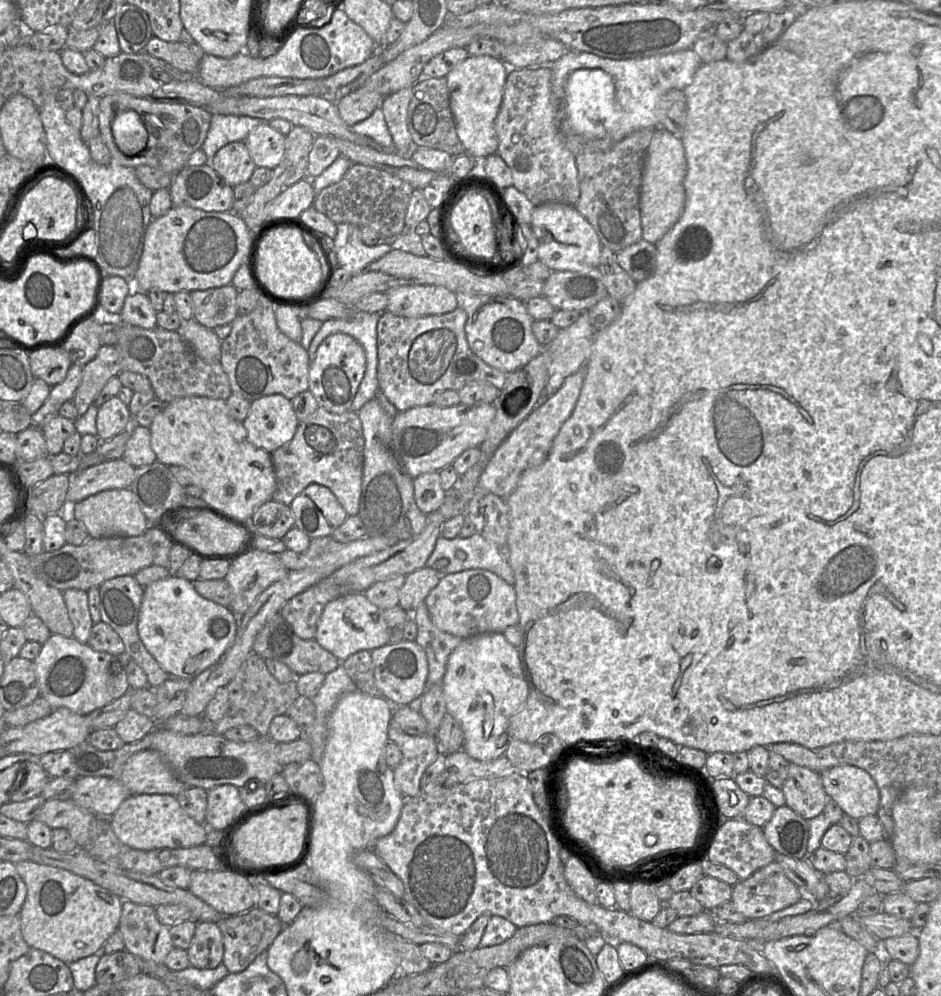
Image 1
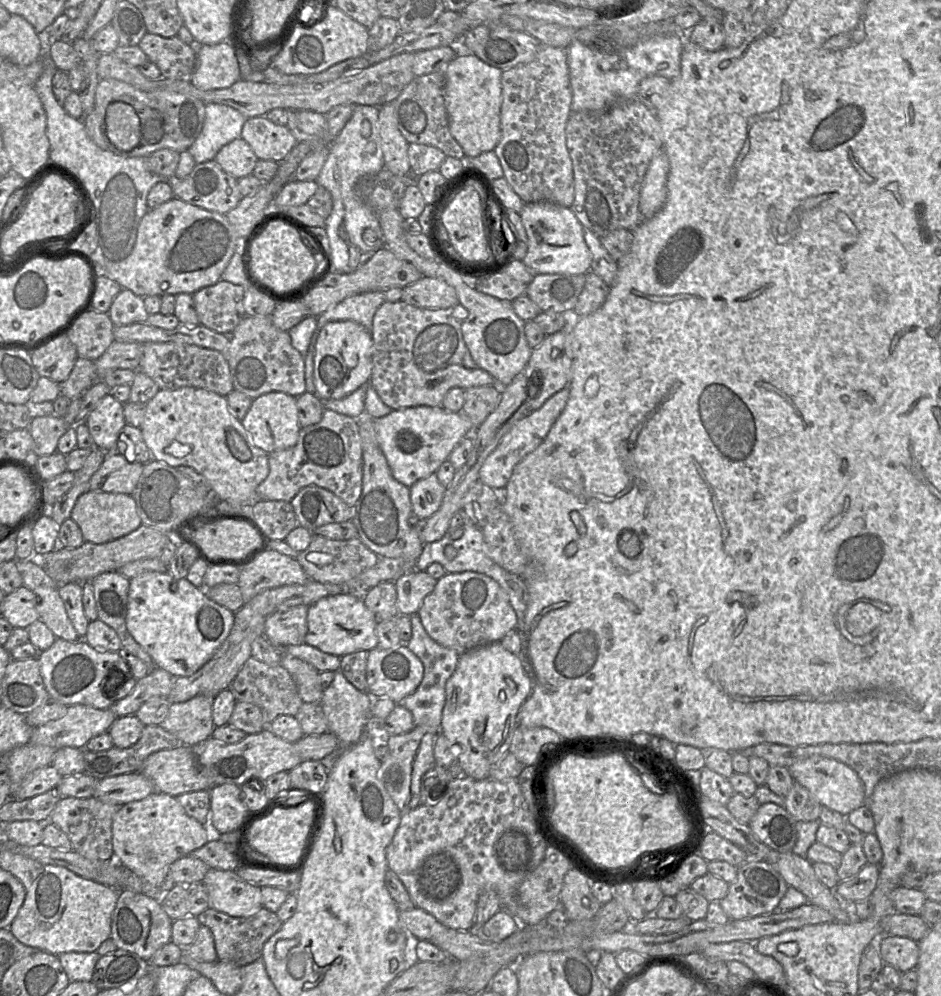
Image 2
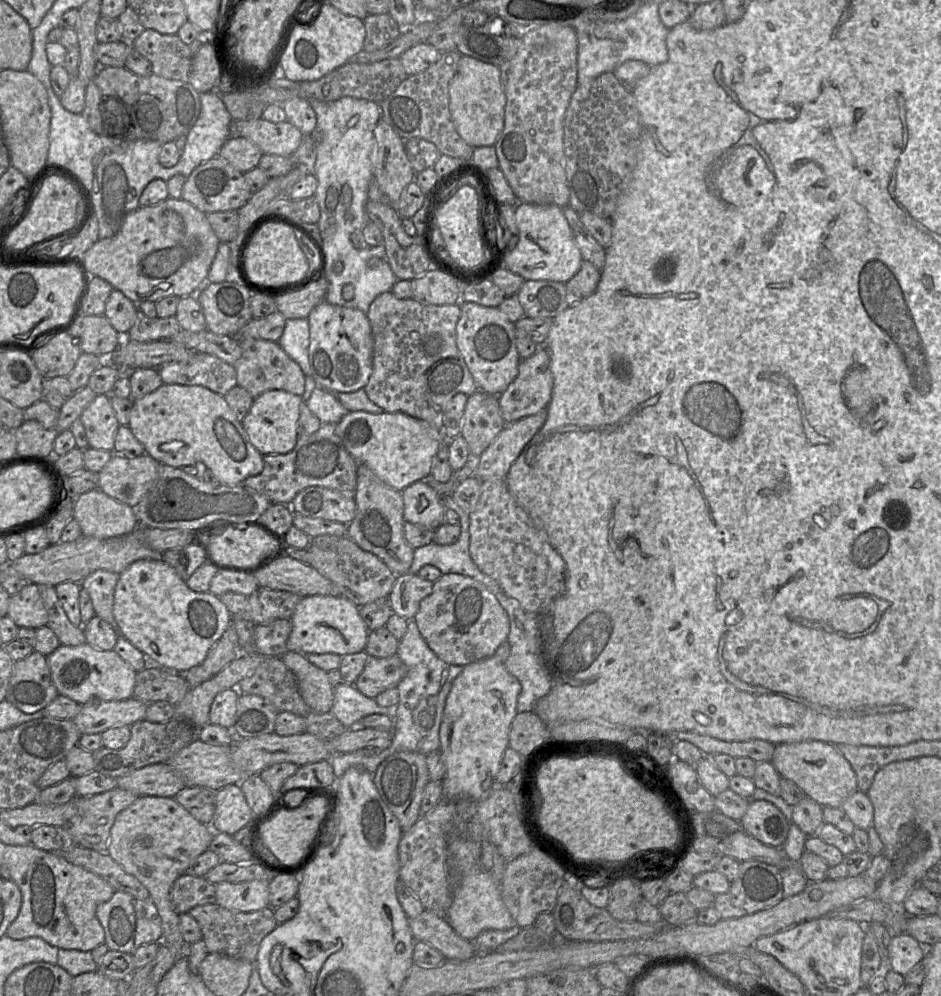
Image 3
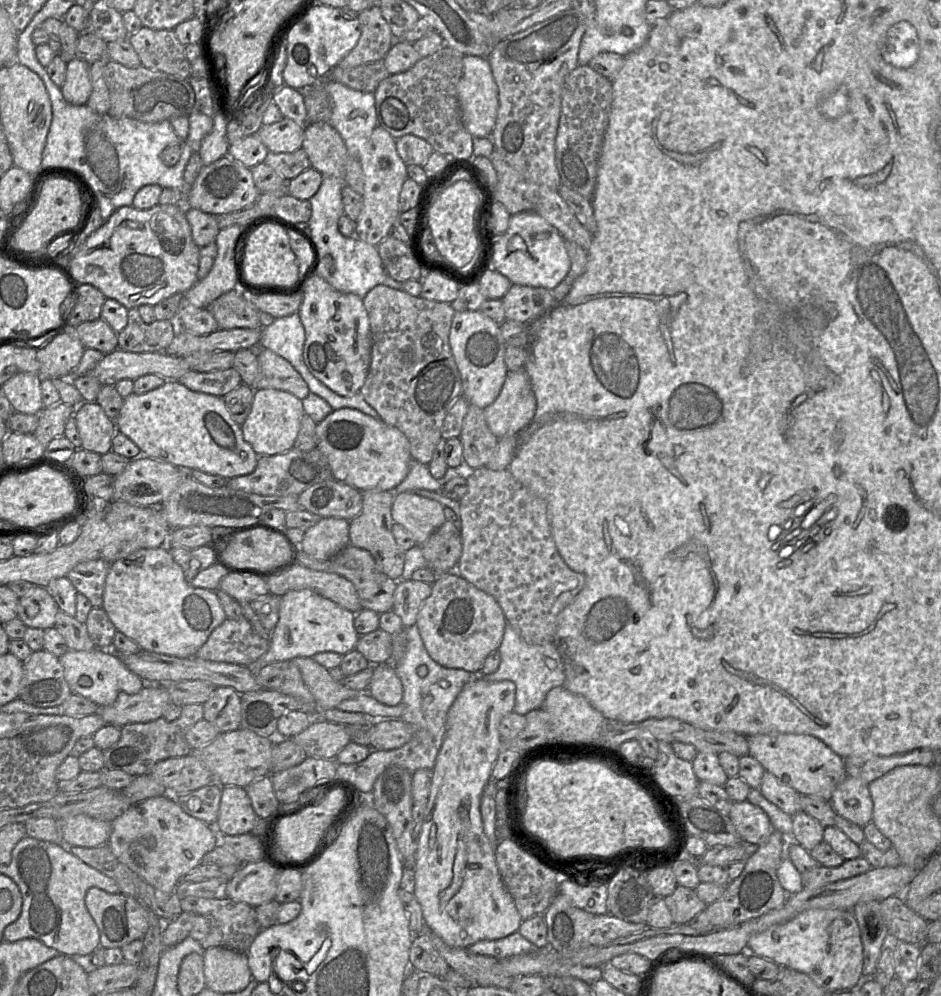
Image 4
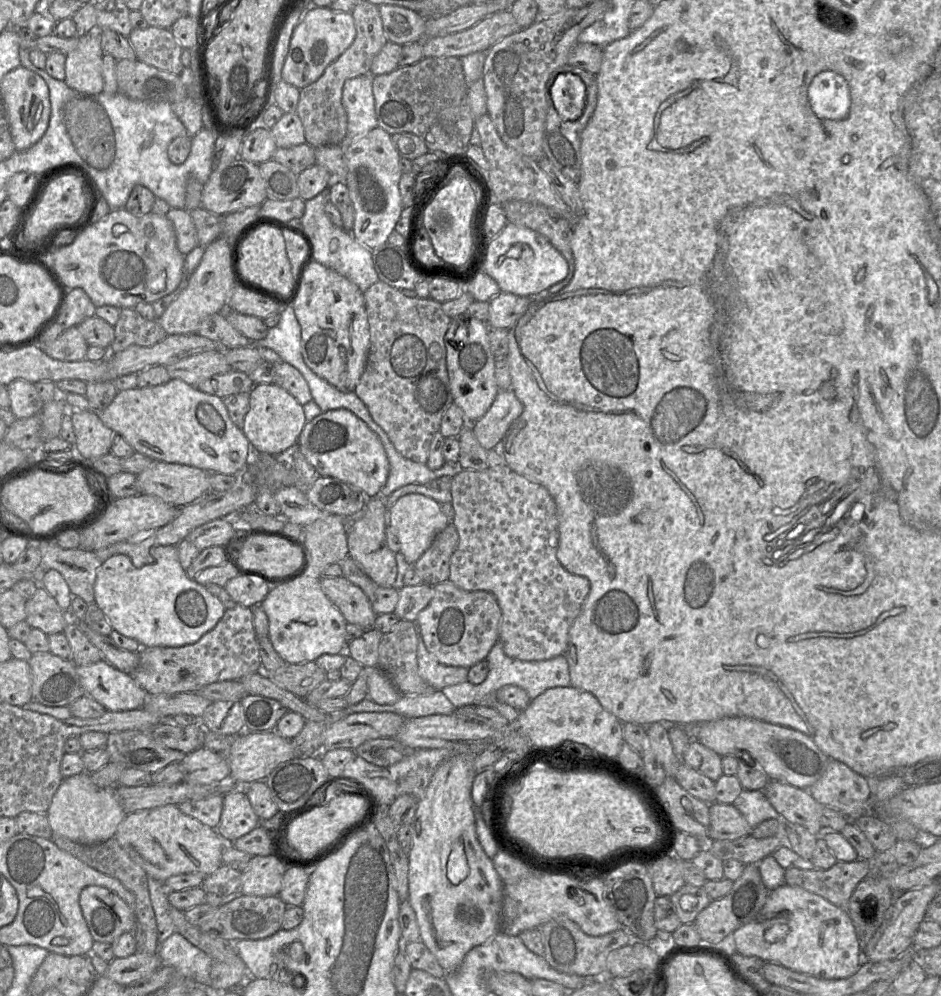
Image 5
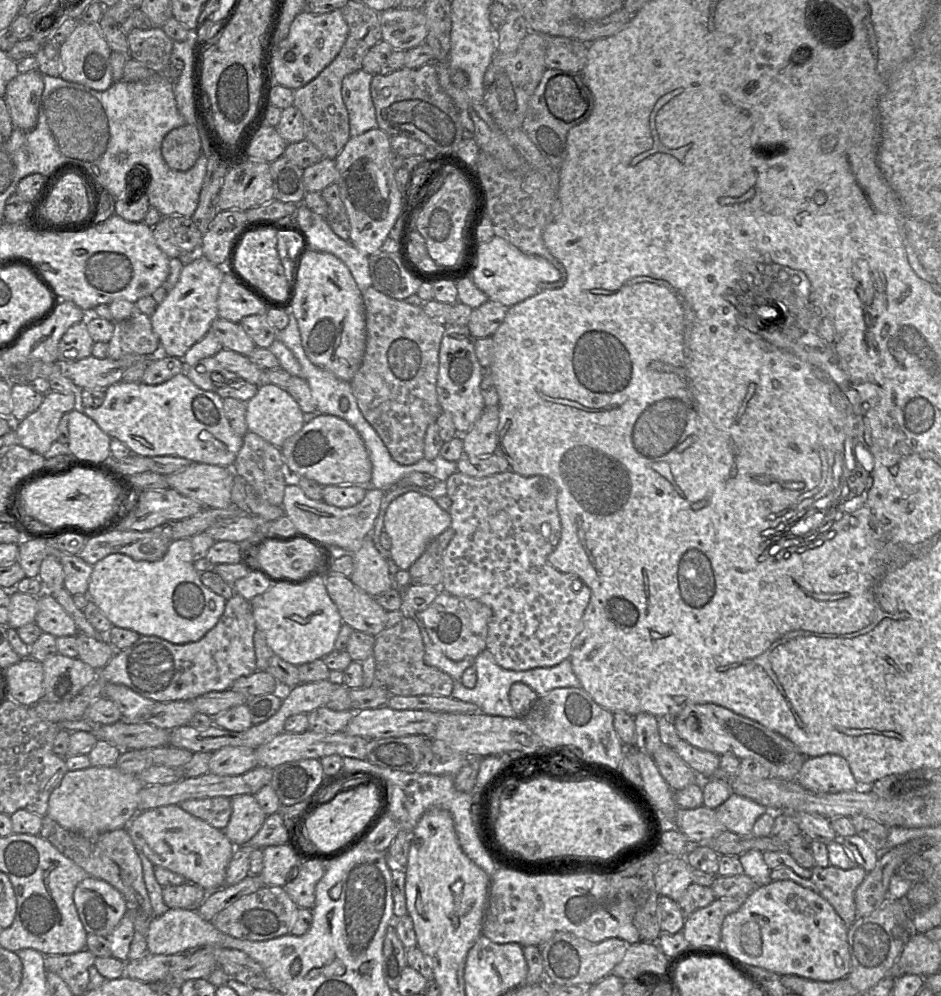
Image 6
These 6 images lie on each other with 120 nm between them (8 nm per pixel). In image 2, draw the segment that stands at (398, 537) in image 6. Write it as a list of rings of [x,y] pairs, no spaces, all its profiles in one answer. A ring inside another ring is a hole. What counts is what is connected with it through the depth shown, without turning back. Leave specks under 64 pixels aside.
[[[436,473],[418,480],[409,488],[413,516],[416,520],[432,516],[441,506],[446,490]]]

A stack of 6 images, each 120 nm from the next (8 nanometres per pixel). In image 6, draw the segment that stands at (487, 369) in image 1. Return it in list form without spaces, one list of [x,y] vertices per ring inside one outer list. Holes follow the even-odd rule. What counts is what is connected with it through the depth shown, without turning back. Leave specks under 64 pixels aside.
[[[373,286],[362,293],[366,320],[366,349],[362,364],[350,381],[358,407],[378,433],[392,458],[401,465],[412,465],[424,458],[424,438],[428,426],[442,413],[436,382],[439,352],[446,326],[433,322],[422,306],[391,298]]]

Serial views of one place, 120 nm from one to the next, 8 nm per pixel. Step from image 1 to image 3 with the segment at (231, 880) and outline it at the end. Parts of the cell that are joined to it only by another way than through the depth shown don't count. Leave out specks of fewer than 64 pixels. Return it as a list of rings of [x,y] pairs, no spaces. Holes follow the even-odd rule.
[[[252,880],[240,883],[219,882],[216,904],[238,912],[254,912],[269,906],[269,881]]]

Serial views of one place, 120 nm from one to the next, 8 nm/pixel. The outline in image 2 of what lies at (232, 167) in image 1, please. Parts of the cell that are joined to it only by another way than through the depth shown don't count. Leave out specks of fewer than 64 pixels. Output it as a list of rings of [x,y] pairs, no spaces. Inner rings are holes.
[[[238,138],[224,145],[214,160],[227,174],[239,179],[252,174],[258,158],[249,144]]]

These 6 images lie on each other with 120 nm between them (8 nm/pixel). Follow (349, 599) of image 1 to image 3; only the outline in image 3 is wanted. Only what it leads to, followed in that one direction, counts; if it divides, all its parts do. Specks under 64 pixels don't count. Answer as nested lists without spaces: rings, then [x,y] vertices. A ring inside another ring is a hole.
[[[312,595],[302,597],[290,618],[291,633],[286,642],[286,651],[308,654],[337,654],[340,657],[364,651],[368,629],[359,614],[359,607],[342,596]]]

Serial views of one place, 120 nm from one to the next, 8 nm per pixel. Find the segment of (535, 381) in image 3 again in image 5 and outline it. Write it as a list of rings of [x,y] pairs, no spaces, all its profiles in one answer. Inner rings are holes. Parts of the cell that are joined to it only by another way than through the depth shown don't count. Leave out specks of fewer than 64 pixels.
[[[511,389],[499,390],[487,412],[469,424],[483,448],[497,449],[511,424],[522,412],[523,405]]]

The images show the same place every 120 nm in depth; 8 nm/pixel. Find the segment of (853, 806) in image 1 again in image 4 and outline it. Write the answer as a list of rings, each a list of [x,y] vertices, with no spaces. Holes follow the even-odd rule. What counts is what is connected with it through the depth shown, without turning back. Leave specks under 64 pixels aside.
[[[759,734],[748,736],[748,755],[756,759],[766,772],[805,796],[829,801],[836,787],[848,776],[844,759],[824,742],[807,734]]]

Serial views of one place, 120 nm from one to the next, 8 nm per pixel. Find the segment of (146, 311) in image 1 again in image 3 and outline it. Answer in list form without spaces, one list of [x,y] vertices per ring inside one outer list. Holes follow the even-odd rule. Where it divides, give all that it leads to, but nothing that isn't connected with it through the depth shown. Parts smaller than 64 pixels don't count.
[[[113,290],[106,301],[104,316],[113,328],[122,336],[126,336],[134,325],[138,313],[138,305],[119,290]]]

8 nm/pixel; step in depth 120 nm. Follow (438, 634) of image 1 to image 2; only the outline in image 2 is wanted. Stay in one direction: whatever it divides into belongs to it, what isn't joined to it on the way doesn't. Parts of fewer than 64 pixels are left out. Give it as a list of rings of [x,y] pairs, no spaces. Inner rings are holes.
[[[418,614],[410,616],[412,634],[406,644],[423,664],[423,678],[417,689],[401,703],[413,716],[414,726],[426,727],[433,734],[440,733],[442,711],[445,704],[445,685],[450,676],[454,673],[459,655],[455,650],[441,646],[435,642],[425,631]]]

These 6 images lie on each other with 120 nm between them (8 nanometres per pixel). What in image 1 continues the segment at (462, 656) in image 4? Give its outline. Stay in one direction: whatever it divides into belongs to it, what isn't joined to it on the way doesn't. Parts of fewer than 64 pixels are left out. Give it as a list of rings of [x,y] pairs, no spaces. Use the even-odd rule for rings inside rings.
[[[468,569],[443,576],[424,600],[432,623],[441,631],[462,639],[483,633],[503,633],[509,626],[518,625],[516,592],[495,573],[485,569]]]

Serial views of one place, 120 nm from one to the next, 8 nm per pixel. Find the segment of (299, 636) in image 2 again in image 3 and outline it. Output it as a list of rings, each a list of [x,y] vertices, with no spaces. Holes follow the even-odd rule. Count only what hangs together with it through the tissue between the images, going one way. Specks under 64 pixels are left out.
[[[278,619],[254,627],[255,653],[281,657],[286,652],[286,642],[291,633],[290,619]]]

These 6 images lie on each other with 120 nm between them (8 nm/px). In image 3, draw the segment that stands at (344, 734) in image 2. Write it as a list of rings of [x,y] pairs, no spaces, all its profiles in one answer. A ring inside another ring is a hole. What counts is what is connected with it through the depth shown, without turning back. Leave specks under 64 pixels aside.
[[[340,682],[334,686],[333,714],[347,729],[356,727],[365,716],[372,714],[389,715],[393,719],[393,709],[379,706],[357,690],[353,684]]]

